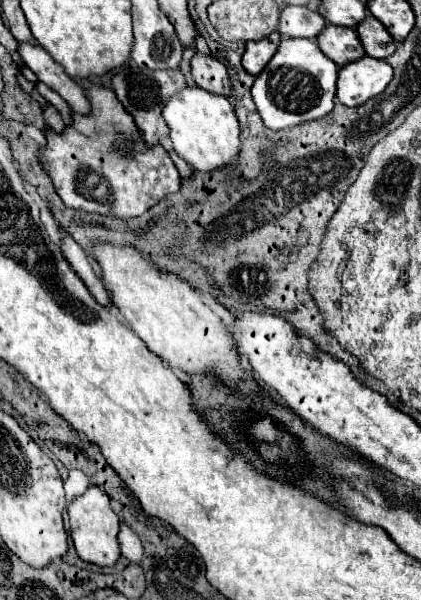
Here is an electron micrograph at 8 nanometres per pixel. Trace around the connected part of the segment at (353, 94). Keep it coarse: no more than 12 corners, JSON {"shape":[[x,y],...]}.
{"shape":[[365,55],[339,69],[347,107],[383,93],[393,69]]}

